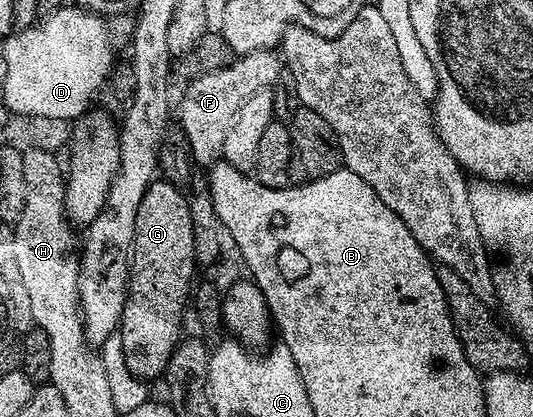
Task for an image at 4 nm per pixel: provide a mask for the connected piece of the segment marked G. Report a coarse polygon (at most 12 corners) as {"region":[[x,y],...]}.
{"region":[[154,179],[135,215],[119,326],[164,374],[199,262],[188,196]]}

